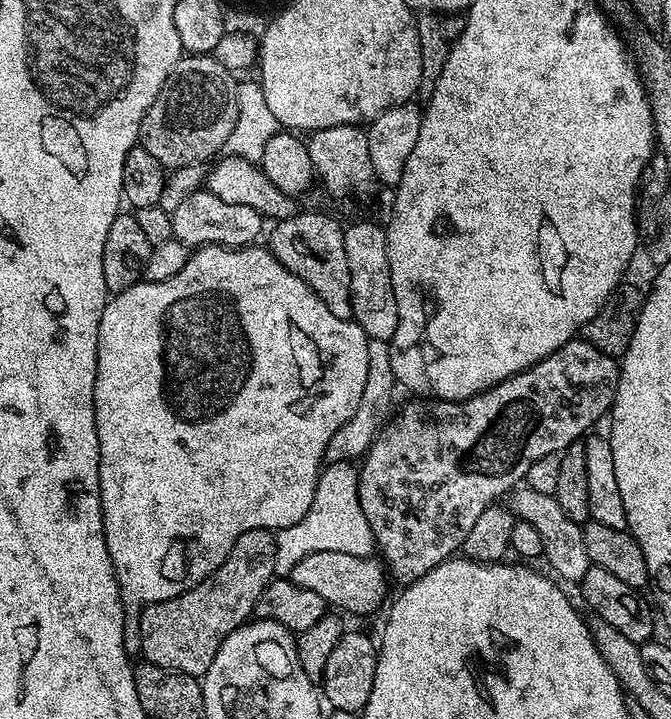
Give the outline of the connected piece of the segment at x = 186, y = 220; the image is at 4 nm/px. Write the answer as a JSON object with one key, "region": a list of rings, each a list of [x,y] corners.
{"region":[[[198,190],[187,196],[182,206],[174,209],[170,215],[173,237],[189,246],[219,244],[225,248],[247,248],[259,241],[256,239],[259,238],[260,231],[262,236],[266,228],[265,217],[258,210],[234,202],[222,202],[218,194],[207,190]]]}

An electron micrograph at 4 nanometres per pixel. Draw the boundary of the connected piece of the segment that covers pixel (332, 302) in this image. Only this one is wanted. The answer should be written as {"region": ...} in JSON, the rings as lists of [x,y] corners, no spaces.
{"region":[[[304,212],[275,221],[267,233],[267,247],[274,258],[290,274],[294,274],[315,292],[324,307],[330,309],[336,319],[352,320],[352,295],[350,294],[350,266],[346,263],[344,228],[332,216],[324,212]]]}

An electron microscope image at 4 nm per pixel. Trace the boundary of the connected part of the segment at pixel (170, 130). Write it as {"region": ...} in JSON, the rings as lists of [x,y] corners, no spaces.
{"region":[[[212,54],[181,56],[142,118],[139,147],[154,154],[165,170],[211,161],[230,138],[230,130],[234,130],[238,118],[236,86],[233,73],[224,69]]]}

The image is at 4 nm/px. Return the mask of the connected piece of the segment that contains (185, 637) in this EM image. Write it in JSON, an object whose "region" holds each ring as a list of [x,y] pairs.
{"region":[[[269,529],[246,530],[234,542],[230,554],[214,569],[201,584],[184,589],[177,596],[168,600],[159,600],[156,604],[143,605],[140,616],[140,648],[144,651],[143,659],[149,664],[164,668],[168,672],[181,672],[187,676],[203,678],[214,662],[214,654],[222,642],[234,630],[247,624],[253,615],[261,594],[276,576],[276,537]]]}

